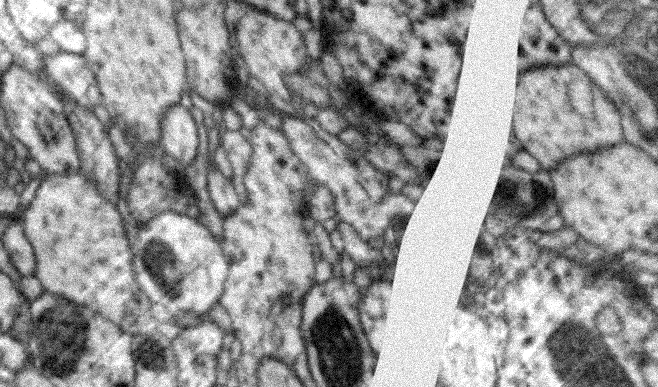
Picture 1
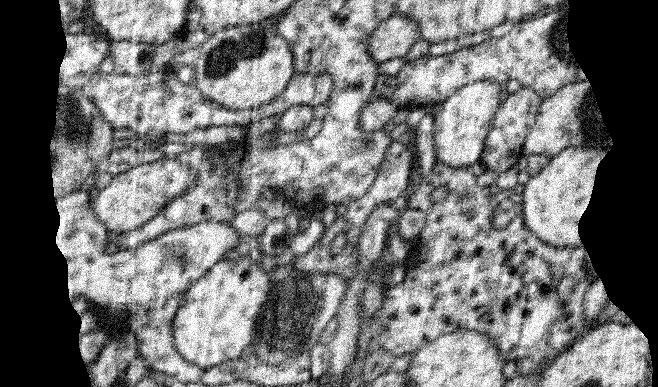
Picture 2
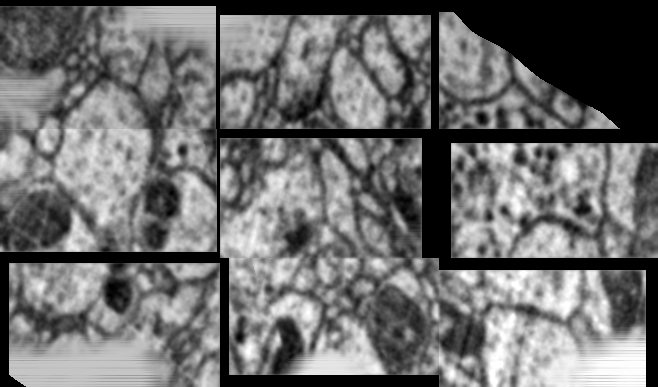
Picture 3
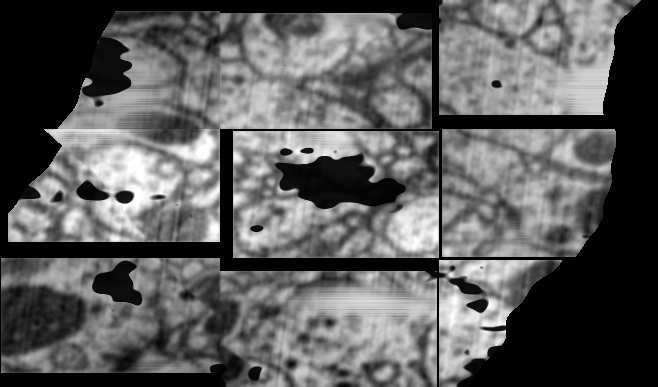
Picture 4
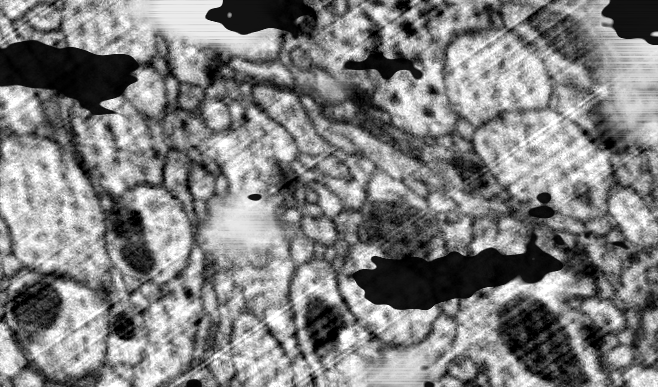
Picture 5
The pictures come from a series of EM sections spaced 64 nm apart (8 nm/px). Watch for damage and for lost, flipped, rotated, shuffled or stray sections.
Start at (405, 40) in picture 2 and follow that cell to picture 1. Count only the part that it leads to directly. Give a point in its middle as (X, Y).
(180, 136)

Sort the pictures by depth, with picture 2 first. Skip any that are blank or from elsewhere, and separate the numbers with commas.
2, 5, 3, 1, 4

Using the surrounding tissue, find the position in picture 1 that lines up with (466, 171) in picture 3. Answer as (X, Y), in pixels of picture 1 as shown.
(373, 53)

